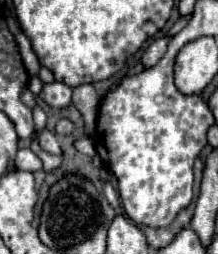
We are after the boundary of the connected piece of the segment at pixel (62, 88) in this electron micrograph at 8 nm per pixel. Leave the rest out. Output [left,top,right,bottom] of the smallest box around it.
[40,82,72,108]

